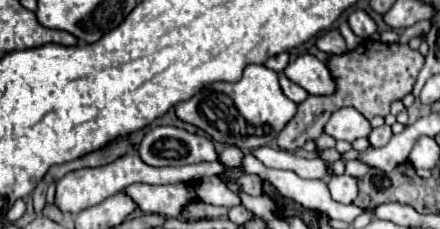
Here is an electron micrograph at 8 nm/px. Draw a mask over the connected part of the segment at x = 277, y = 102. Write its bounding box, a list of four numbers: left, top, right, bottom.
[176,65,296,149]

